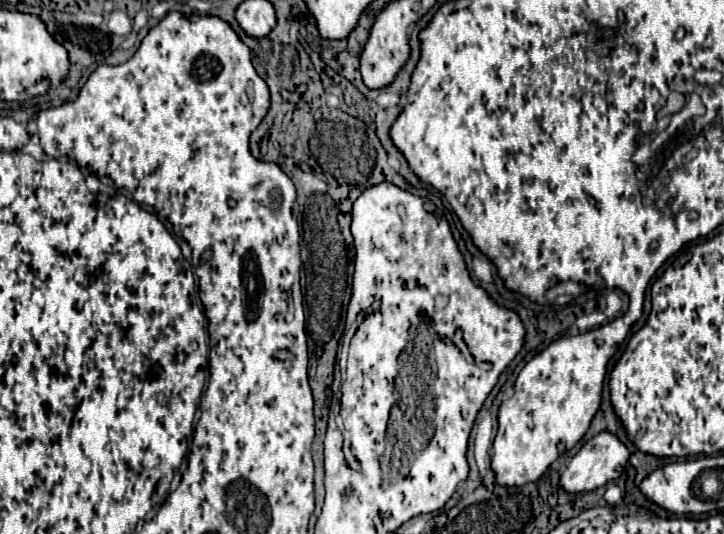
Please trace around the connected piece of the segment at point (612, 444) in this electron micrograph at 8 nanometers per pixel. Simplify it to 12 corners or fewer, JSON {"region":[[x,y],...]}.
{"region":[[599,432],[559,476],[565,492],[589,492],[621,476],[629,450]]}

